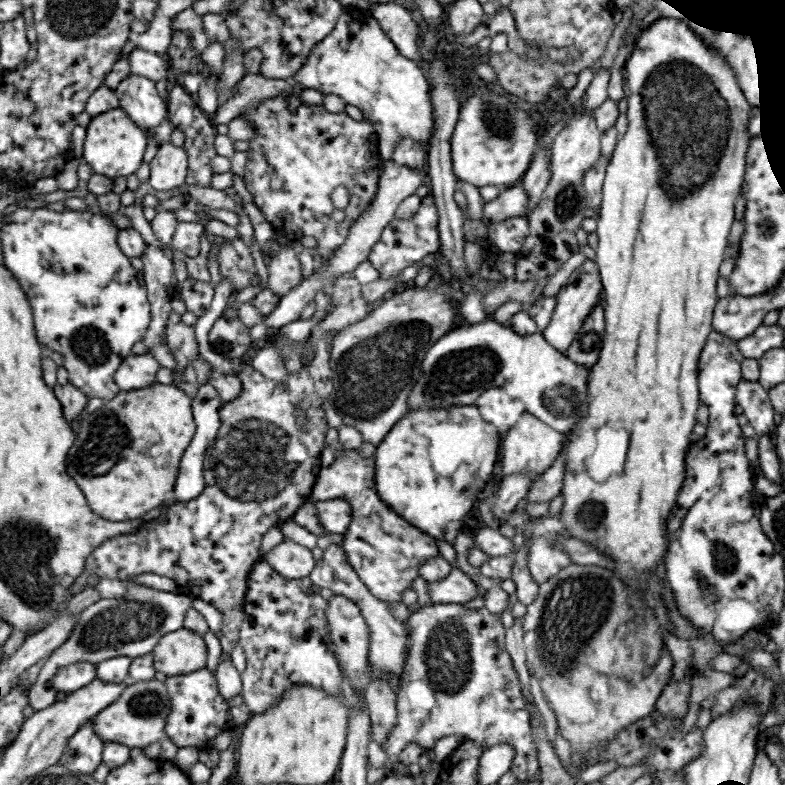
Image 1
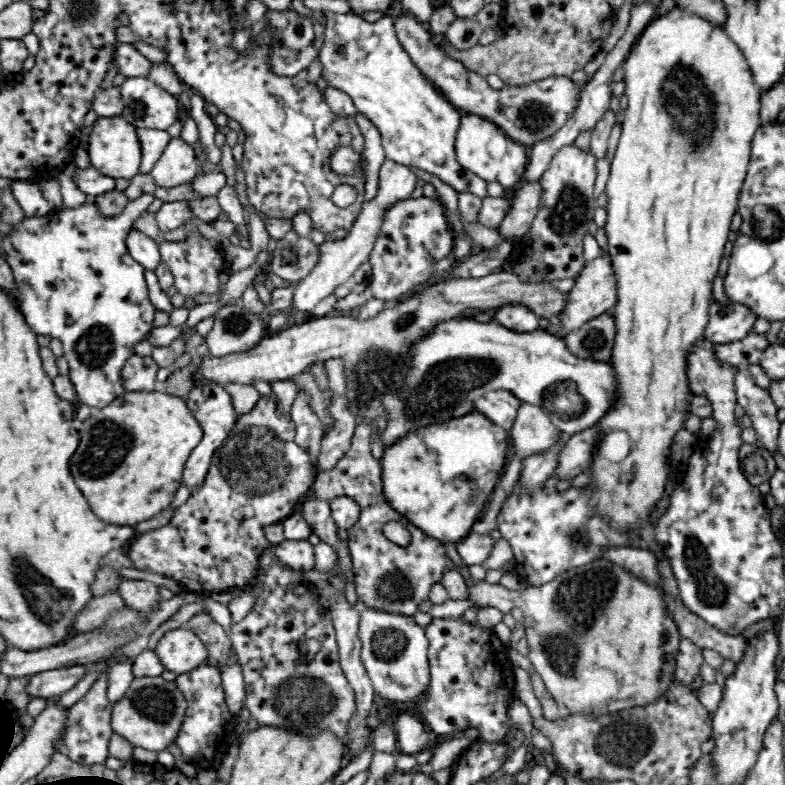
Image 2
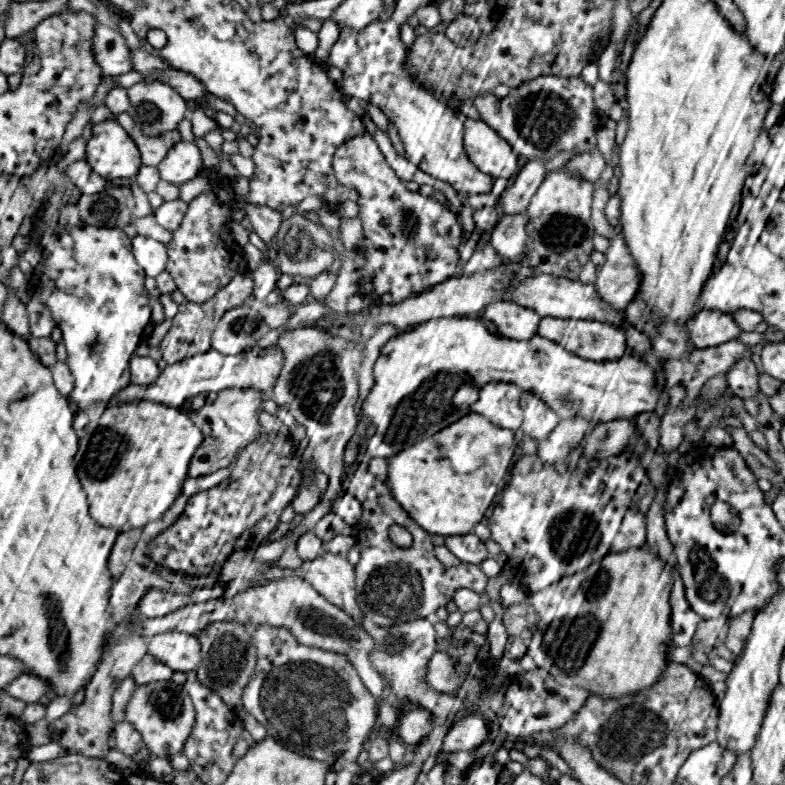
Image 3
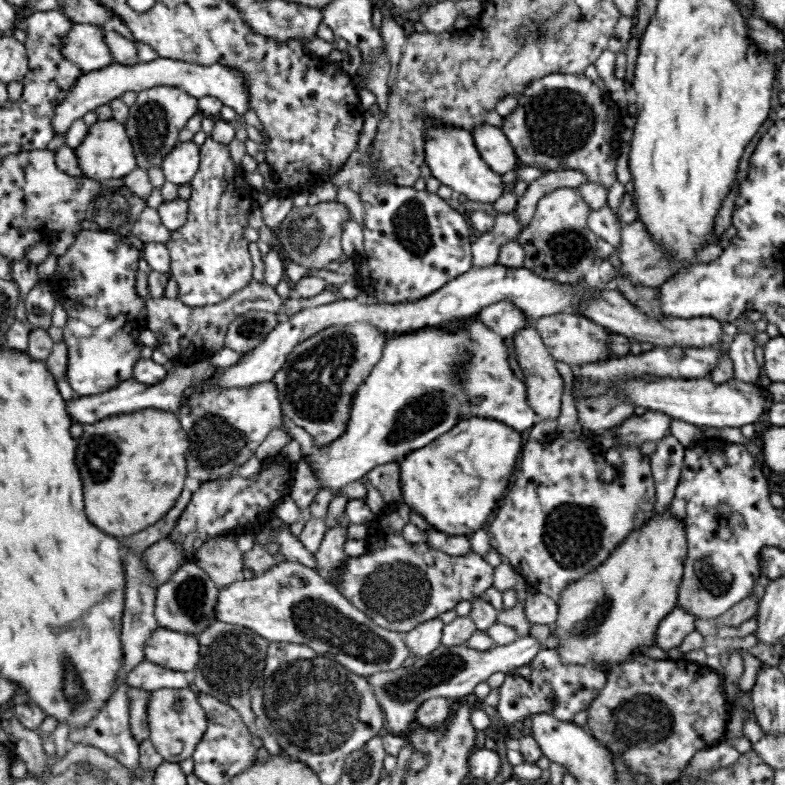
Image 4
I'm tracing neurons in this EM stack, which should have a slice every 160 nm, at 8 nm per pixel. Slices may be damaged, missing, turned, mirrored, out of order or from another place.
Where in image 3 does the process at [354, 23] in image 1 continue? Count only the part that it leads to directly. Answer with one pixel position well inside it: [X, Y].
[373, 62]

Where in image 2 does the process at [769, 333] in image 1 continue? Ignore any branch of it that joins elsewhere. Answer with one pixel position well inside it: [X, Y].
[747, 352]

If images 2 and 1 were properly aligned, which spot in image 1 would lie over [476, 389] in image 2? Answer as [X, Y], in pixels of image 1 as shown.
[476, 389]

